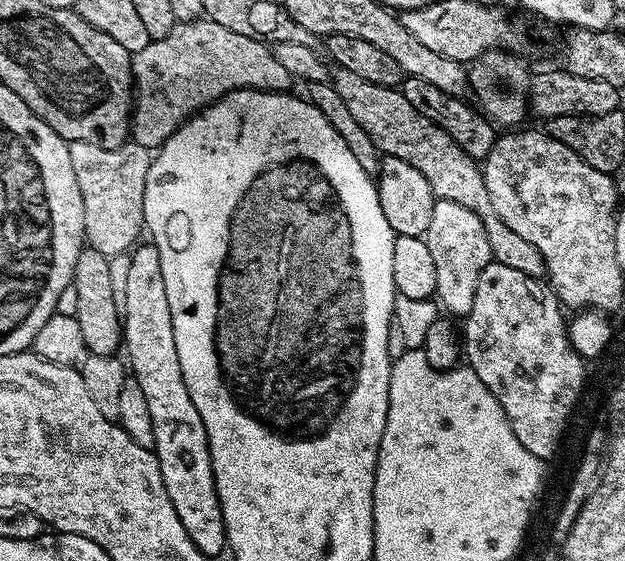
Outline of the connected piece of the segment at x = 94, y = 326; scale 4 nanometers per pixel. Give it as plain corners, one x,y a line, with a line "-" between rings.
85,245
78,252
78,264
74,264
71,286
78,292
76,319
82,328
82,340
88,354
115,355
122,346
122,306
118,301
118,278
112,275
113,259

